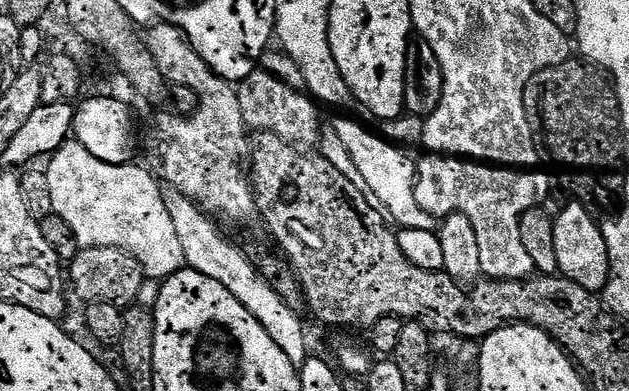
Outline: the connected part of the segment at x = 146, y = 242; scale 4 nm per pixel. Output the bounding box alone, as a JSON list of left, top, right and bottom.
[48,138,185,282]

